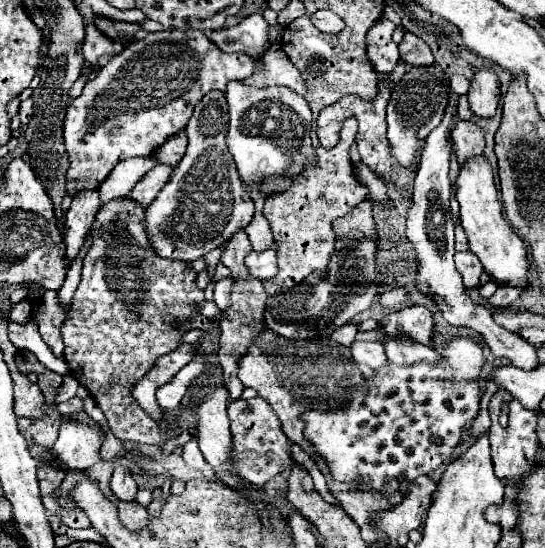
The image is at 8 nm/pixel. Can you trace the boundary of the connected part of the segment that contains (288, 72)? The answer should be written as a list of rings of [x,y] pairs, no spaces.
[[[272,45],[266,55],[264,55],[264,71],[258,71],[256,75],[248,77],[248,85],[286,85],[292,91],[306,95],[306,81],[300,77],[300,71],[288,61],[286,53],[278,47]]]

